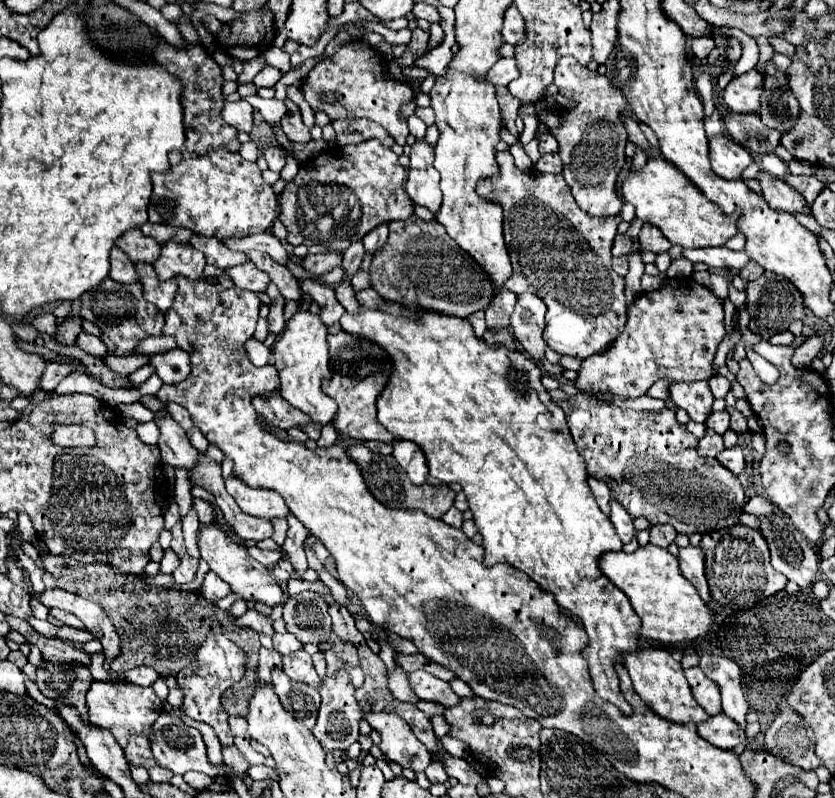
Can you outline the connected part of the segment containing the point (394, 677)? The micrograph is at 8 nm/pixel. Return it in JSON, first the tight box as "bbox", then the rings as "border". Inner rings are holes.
{"bbox":[389,666,419,704],"border":[[[395,666],[393,672],[389,672],[389,692],[401,700],[401,702],[411,702],[411,704],[417,704],[419,698],[417,694],[413,692],[411,684],[409,684],[409,676],[403,672],[401,666]]]}

